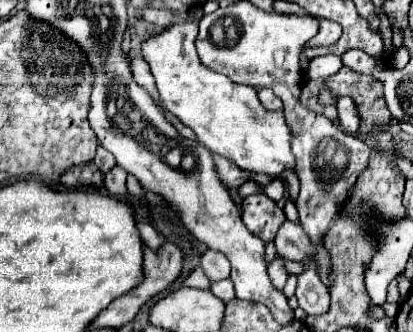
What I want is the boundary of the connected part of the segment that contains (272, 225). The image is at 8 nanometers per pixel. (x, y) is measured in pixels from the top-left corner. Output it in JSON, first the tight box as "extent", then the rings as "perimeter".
{"extent":[241,194,285,242],"perimeter":[[[253,194],[243,200],[241,216],[247,228],[263,242],[275,238],[275,232],[285,222],[283,210],[265,194]]]}

